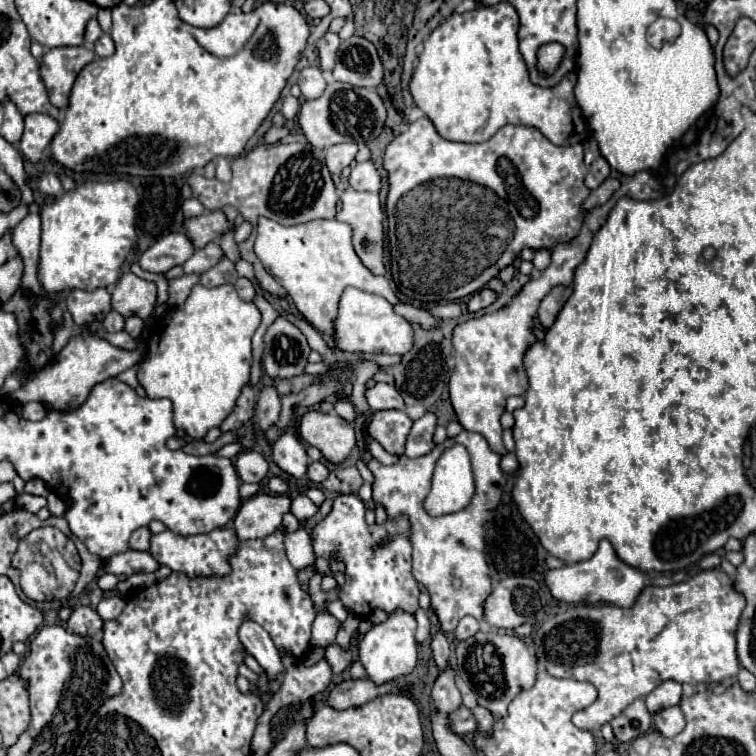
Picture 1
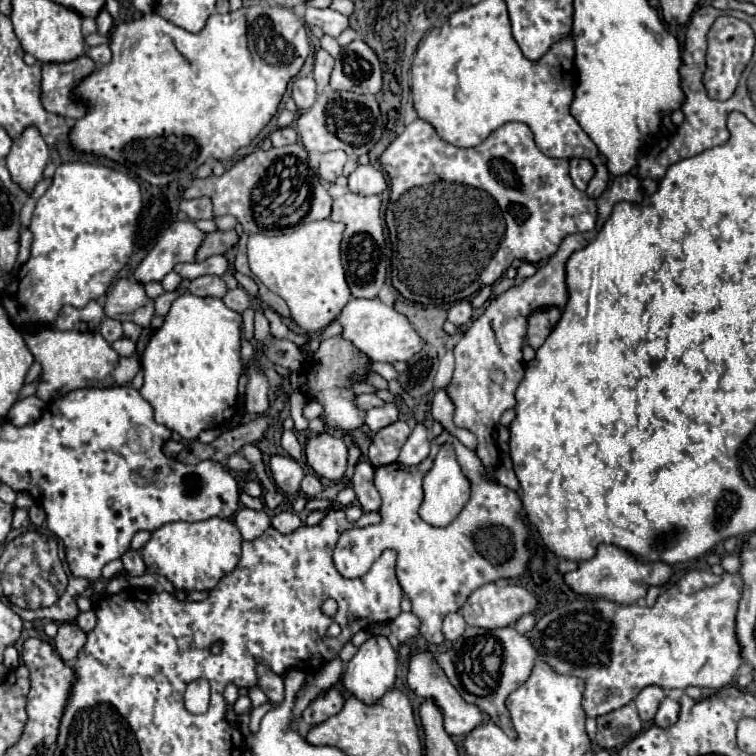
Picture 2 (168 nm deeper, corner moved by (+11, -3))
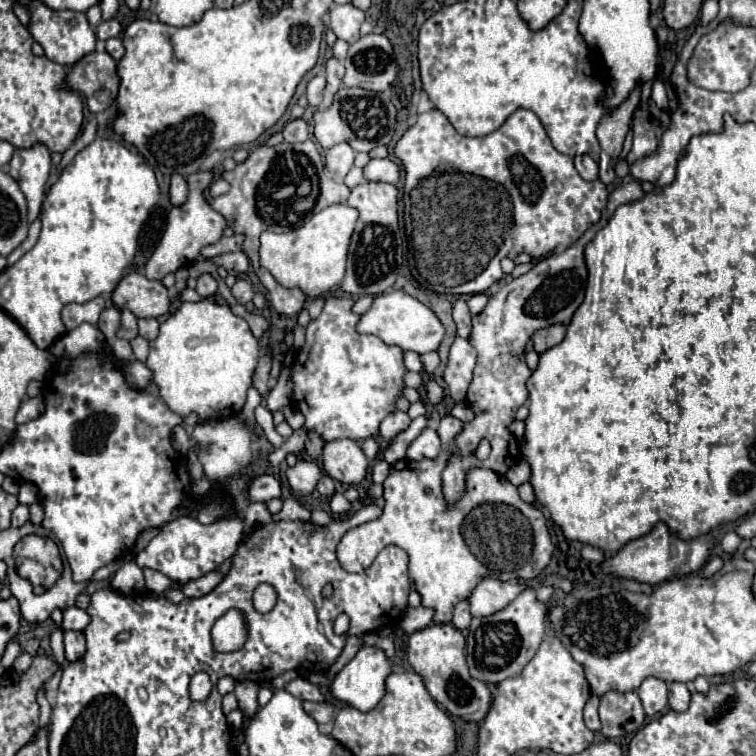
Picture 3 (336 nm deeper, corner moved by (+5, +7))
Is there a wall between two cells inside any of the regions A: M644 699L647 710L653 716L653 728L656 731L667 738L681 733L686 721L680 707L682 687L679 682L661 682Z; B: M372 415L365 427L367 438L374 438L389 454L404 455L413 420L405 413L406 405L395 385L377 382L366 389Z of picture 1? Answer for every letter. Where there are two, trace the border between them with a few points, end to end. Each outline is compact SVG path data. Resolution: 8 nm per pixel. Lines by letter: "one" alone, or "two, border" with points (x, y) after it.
A: two, border (679, 705), (664, 707), (652, 715)
B: two, border (404, 411), (401, 409), (381, 409), (372, 413)

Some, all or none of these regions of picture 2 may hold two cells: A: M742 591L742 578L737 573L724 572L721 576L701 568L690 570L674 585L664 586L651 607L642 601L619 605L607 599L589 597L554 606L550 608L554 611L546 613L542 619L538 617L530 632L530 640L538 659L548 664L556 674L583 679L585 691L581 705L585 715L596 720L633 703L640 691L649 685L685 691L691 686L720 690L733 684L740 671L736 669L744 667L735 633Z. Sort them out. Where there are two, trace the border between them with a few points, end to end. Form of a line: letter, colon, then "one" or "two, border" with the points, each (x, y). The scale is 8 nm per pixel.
A: one

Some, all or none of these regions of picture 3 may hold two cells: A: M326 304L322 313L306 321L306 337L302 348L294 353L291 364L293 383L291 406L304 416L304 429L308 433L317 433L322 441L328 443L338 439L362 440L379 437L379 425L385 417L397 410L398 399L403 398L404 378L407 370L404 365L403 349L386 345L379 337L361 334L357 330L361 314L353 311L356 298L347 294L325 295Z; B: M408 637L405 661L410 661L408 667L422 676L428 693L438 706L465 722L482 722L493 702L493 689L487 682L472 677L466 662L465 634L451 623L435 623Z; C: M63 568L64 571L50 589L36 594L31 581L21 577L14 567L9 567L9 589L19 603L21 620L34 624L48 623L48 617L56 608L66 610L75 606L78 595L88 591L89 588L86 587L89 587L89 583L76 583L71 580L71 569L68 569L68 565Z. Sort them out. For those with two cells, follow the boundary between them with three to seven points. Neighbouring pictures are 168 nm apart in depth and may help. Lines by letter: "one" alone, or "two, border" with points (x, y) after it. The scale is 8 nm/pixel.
A: one
B: one
C: one

